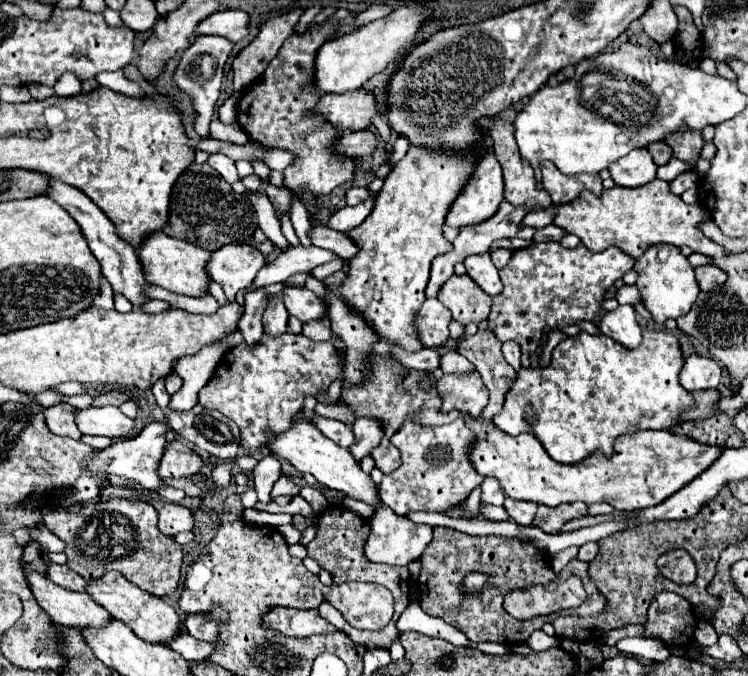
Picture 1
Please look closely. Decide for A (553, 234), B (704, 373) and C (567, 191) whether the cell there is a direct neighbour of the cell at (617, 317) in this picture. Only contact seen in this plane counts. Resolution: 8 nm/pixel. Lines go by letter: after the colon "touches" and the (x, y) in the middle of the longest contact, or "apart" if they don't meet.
A: apart
B: apart
C: apart

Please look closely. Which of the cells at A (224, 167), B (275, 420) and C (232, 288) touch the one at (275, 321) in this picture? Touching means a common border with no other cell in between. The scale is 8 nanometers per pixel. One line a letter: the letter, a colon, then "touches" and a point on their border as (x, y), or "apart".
A: apart
B: touches (275, 335)
C: apart

